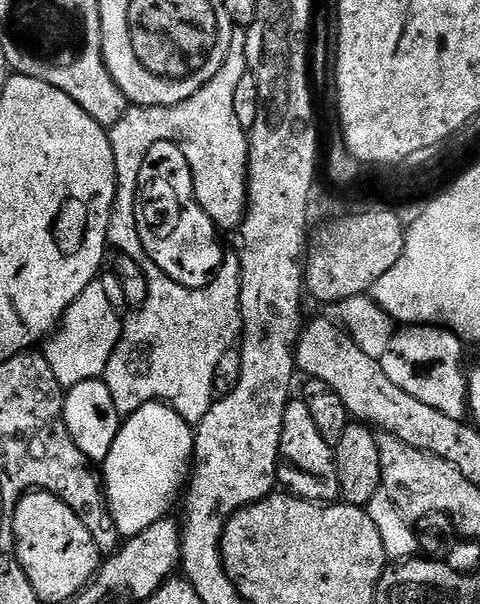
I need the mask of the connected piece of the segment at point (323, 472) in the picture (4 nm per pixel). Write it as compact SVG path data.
M303 399L289 400L286 407L286 415L282 419L282 439L280 440L280 464L276 466L276 476L279 484L294 497L301 497L303 501L315 501L317 503L332 503L340 497L340 484L338 483L338 471L336 470L336 455L333 446L322 439L318 427L314 424L314 418L310 415Z

